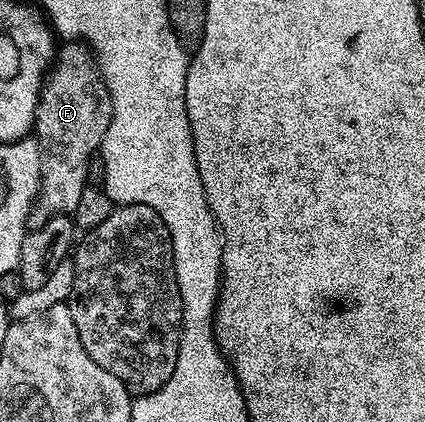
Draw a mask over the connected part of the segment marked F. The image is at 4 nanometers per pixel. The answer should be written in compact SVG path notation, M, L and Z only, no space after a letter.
M69 41L58 46L54 62L44 80L43 90L39 92L39 106L35 112L33 136L41 151L41 187L35 206L27 216L31 229L41 227L50 217L74 214L81 191L88 186L87 171L92 164L91 156L100 152L105 131L111 118L111 100L105 87L99 67L95 64L95 55L88 45L81 41Z

